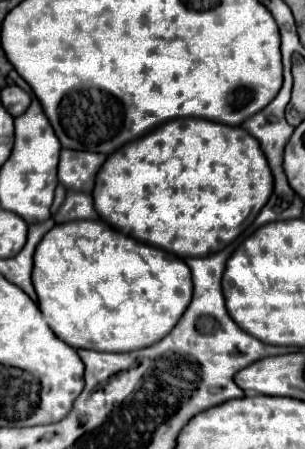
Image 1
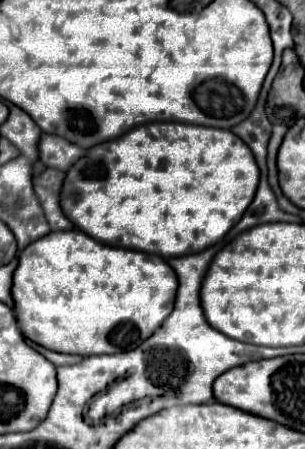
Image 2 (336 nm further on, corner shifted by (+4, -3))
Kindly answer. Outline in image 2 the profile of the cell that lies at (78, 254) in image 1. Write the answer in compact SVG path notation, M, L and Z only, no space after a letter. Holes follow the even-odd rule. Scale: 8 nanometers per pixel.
M81 230L49 232L29 244L19 254L19 266L13 276L13 300L17 324L29 340L55 350L79 356L117 354L137 348L171 314L177 292L175 270L157 254L113 248L89 238Z

